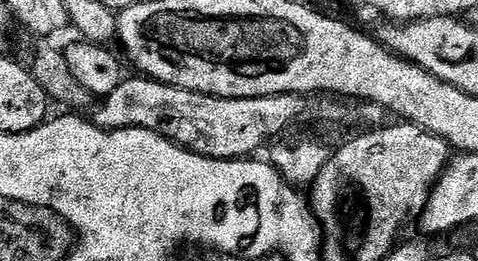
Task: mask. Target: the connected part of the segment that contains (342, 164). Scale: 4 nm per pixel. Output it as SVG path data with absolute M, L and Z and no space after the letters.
M400 120L395 124L397 126L385 124L357 133L360 134L357 138L331 151L326 168L318 172L316 181L310 187L312 198L316 201L314 212L317 217L330 215L338 208L344 181L353 182L360 189L361 196L372 210L386 209L388 201L401 201L402 209L409 210L412 216L419 215L428 203L428 193L435 186L436 179L449 164L450 147L447 142L413 122Z

